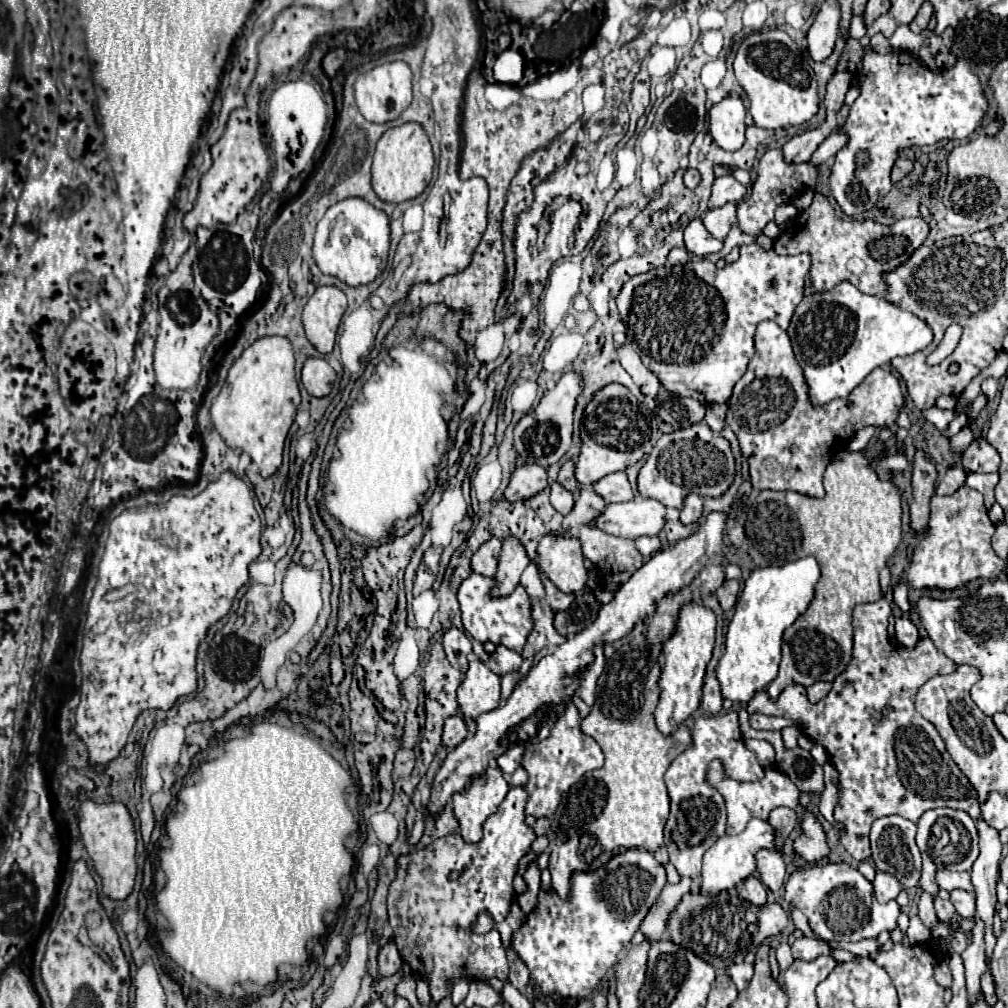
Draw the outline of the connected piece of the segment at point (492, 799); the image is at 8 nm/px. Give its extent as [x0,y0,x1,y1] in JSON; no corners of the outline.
[453,768,509,842]

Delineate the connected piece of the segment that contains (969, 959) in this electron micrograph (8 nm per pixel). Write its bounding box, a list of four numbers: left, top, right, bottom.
[961,918,987,1002]

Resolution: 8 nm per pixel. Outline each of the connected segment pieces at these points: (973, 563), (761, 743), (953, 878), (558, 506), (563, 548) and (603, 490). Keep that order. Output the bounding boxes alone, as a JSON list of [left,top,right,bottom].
[[907,486,1005,588],[745,740,775,768],[937,868,973,892],[551,482,573,516],[537,536,587,594],[593,472,633,502]]

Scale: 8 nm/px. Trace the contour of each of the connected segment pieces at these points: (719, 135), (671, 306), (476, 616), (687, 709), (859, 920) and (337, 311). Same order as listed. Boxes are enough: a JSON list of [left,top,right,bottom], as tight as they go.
[[709,96,745,150],[617,244,809,406],[459,574,533,652],[655,604,715,736],[783,862,899,942],[303,286,347,354]]

